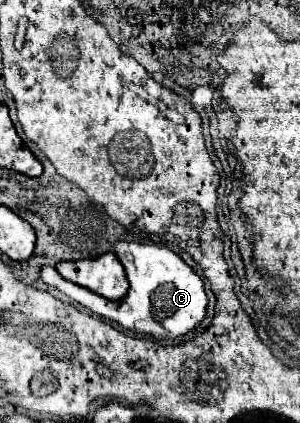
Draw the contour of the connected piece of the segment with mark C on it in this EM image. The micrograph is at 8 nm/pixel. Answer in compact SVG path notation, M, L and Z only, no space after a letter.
M118 242L114 246L114 252L122 264L126 264L126 274L130 280L128 294L118 300L110 302L106 298L98 298L98 294L90 294L90 290L82 290L80 286L74 286L72 282L66 282L54 266L42 268L42 280L56 288L58 292L66 294L70 300L78 302L80 306L88 308L92 314L112 320L132 332L144 332L142 322L150 322L152 326L160 326L162 334L170 340L182 338L196 330L202 320L206 318L206 304L208 296L204 292L204 282L200 276L186 264L182 258L172 252L166 246L156 244L138 244L138 242Z

